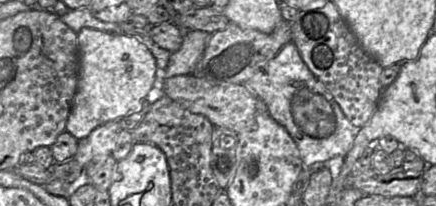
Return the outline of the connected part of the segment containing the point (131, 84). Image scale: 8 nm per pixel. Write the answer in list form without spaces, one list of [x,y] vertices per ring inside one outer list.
[[[82,28],[78,32],[79,79],[66,129],[77,140],[94,129],[138,110],[139,104],[156,87],[156,60],[137,37],[124,32]]]

